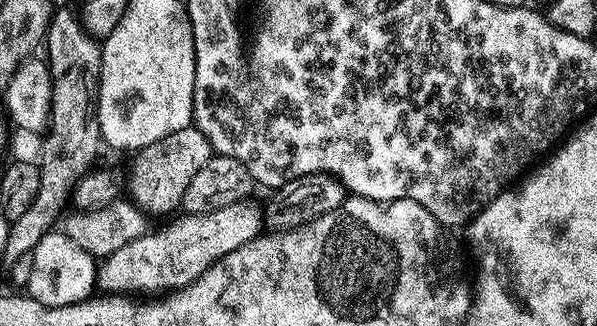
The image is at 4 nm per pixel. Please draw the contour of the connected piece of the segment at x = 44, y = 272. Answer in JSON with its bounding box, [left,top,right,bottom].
[25,230,97,308]

